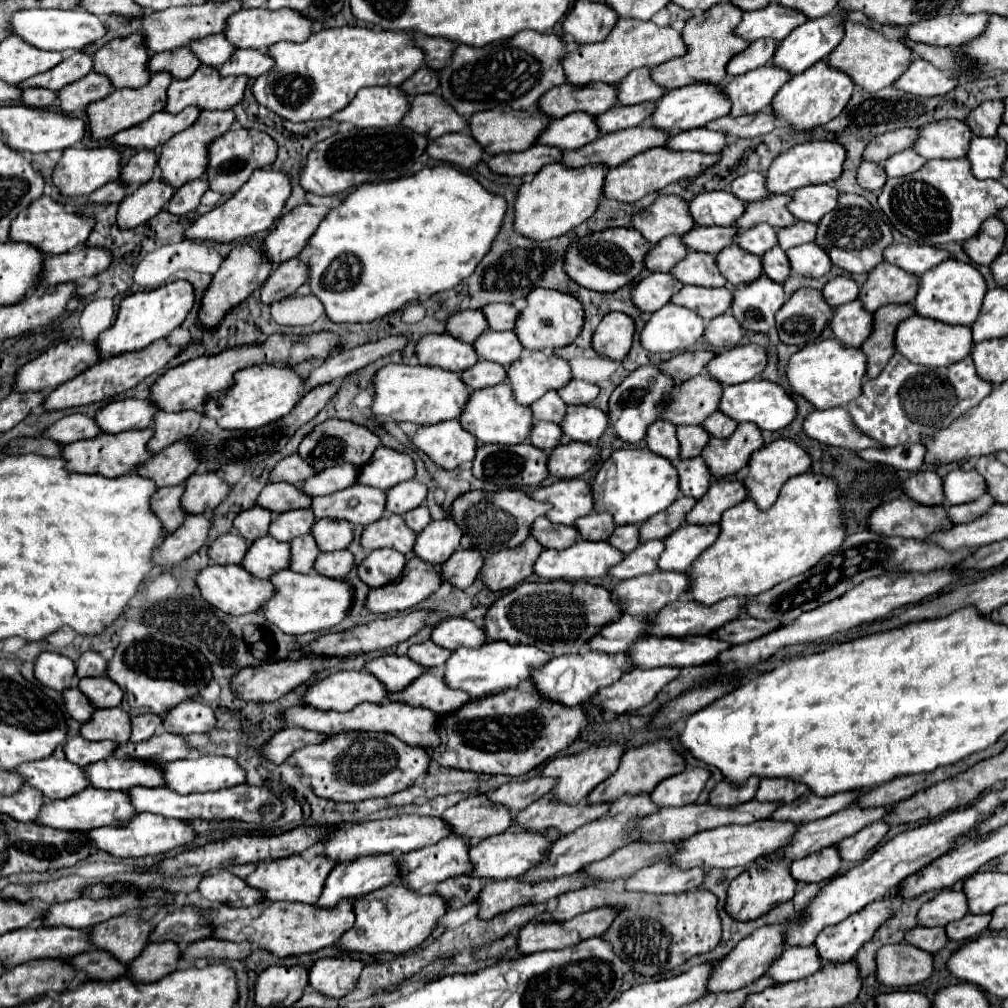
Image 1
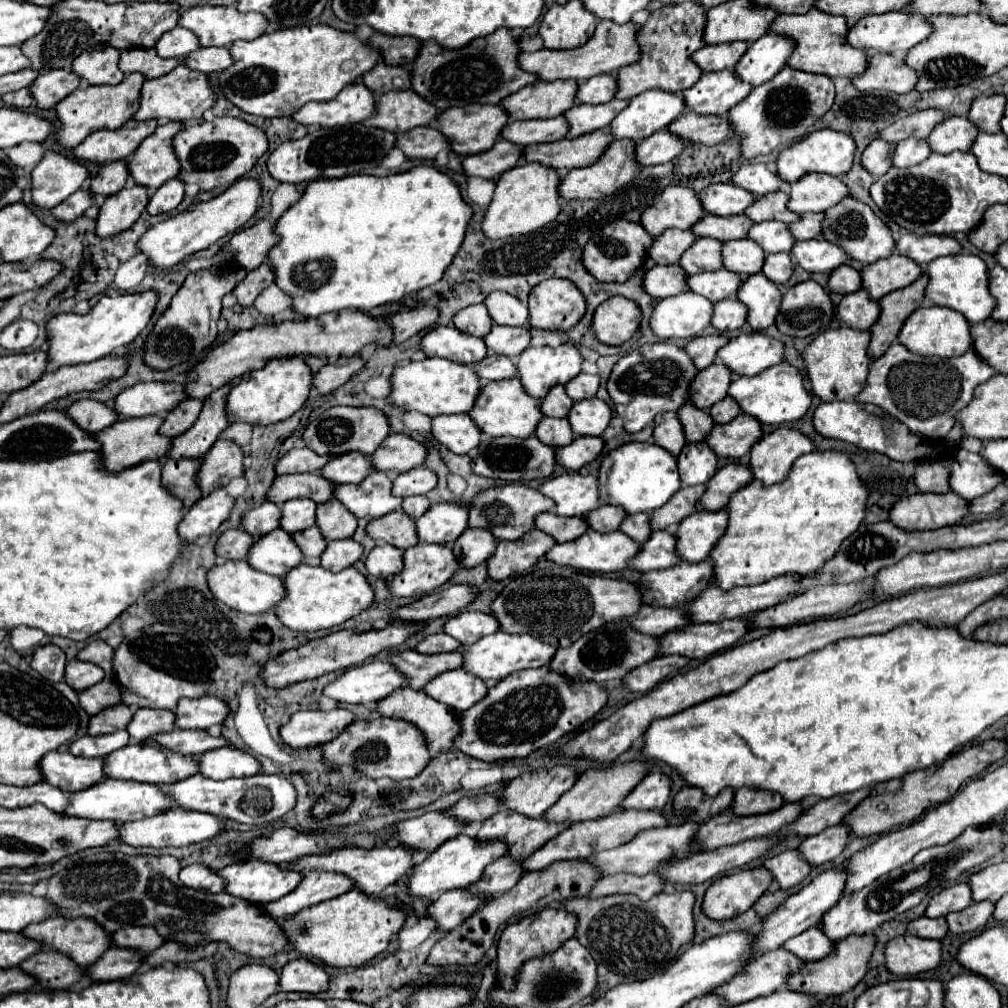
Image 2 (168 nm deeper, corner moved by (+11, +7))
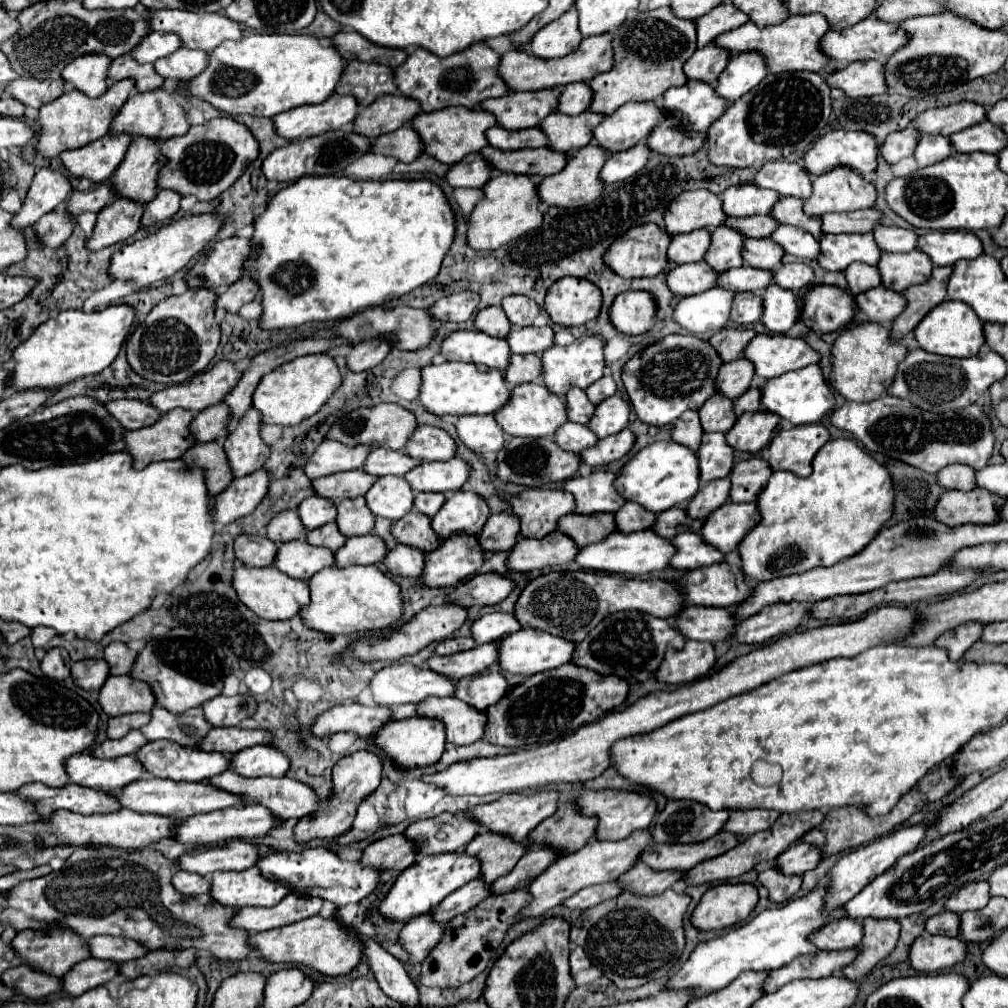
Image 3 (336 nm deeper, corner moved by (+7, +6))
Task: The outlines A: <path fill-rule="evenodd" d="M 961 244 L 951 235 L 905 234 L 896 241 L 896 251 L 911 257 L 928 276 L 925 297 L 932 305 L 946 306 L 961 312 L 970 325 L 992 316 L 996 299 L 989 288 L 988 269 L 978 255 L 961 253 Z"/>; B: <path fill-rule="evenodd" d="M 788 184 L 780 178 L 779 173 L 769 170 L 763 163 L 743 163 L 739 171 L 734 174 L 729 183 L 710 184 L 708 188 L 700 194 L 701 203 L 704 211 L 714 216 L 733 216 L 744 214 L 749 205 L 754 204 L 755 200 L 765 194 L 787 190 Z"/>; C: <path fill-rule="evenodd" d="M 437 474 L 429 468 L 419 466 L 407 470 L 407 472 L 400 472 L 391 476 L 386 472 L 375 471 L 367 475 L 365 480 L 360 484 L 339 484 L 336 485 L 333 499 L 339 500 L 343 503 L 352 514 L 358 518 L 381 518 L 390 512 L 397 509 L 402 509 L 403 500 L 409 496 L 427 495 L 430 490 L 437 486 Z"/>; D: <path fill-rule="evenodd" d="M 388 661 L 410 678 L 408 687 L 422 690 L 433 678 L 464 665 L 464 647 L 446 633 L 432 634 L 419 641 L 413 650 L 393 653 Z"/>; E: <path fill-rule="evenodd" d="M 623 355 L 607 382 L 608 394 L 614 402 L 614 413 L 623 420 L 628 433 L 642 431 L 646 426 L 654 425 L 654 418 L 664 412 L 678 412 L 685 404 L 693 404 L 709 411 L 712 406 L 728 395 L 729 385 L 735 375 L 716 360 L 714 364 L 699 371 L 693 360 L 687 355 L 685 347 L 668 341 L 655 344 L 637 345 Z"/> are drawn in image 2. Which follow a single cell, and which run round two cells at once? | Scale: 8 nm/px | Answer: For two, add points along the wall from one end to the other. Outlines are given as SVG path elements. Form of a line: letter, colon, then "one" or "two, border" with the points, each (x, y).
A: two, border (960, 253), (935, 258), (923, 270)
B: two, border (731, 182), (752, 191), (758, 196)
C: two, border (393, 476), (391, 491), (403, 499)
D: two, border (461, 646), (454, 651), (433, 654), (421, 653), (413, 649)
E: two, border (699, 371), (688, 388), (690, 402)

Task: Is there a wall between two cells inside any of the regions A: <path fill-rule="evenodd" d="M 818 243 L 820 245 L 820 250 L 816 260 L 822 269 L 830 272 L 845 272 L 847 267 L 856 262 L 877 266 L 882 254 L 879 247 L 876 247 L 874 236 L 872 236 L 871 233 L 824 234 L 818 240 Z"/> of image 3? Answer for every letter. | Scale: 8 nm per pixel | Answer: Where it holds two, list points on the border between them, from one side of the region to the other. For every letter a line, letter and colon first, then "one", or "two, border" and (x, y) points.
A: one

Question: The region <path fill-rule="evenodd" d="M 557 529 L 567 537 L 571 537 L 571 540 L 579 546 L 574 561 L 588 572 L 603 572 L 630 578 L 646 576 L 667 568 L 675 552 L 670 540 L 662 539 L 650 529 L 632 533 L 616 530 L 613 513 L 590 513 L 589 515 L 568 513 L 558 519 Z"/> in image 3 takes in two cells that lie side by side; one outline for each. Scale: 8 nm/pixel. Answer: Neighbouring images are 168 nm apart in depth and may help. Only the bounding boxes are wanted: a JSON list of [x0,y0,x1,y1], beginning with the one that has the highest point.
[[557,512,616,548],[574,529,675,578]]

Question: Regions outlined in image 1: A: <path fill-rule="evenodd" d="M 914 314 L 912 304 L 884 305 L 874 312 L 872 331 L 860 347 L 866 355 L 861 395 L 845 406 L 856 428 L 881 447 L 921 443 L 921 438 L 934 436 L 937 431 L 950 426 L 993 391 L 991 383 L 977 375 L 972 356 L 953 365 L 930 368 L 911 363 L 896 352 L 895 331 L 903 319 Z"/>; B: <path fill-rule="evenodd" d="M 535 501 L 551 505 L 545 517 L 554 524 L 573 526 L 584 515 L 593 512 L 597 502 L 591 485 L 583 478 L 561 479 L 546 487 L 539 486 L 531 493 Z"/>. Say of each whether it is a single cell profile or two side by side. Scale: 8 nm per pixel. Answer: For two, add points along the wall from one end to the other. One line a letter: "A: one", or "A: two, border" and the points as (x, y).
A: two, border (895, 351), (875, 377), (865, 380)
B: one

